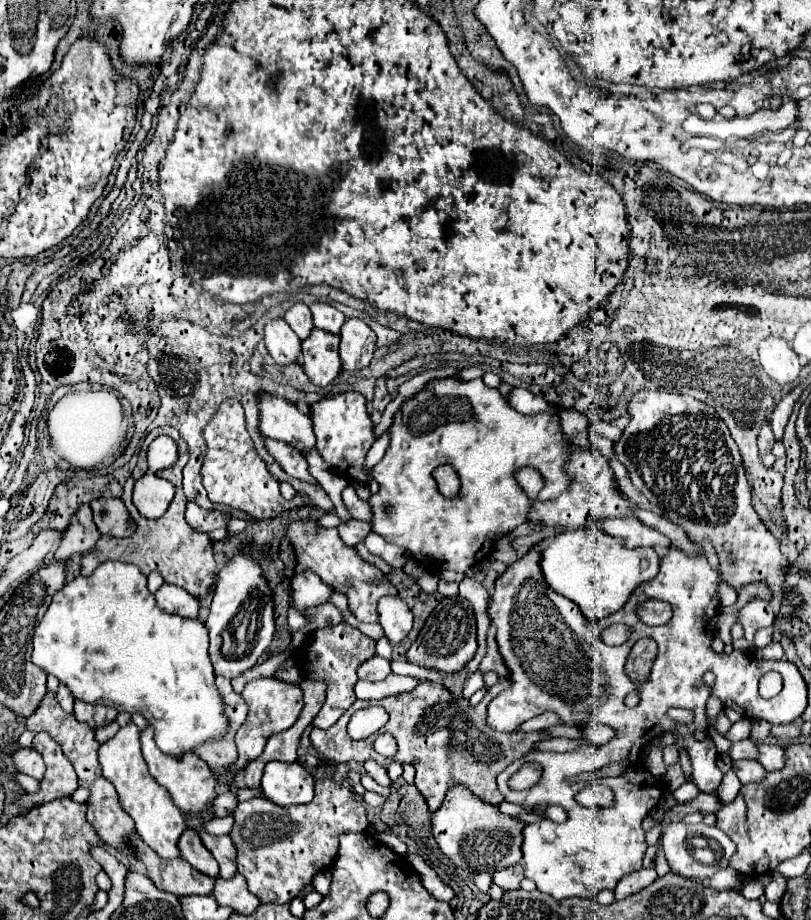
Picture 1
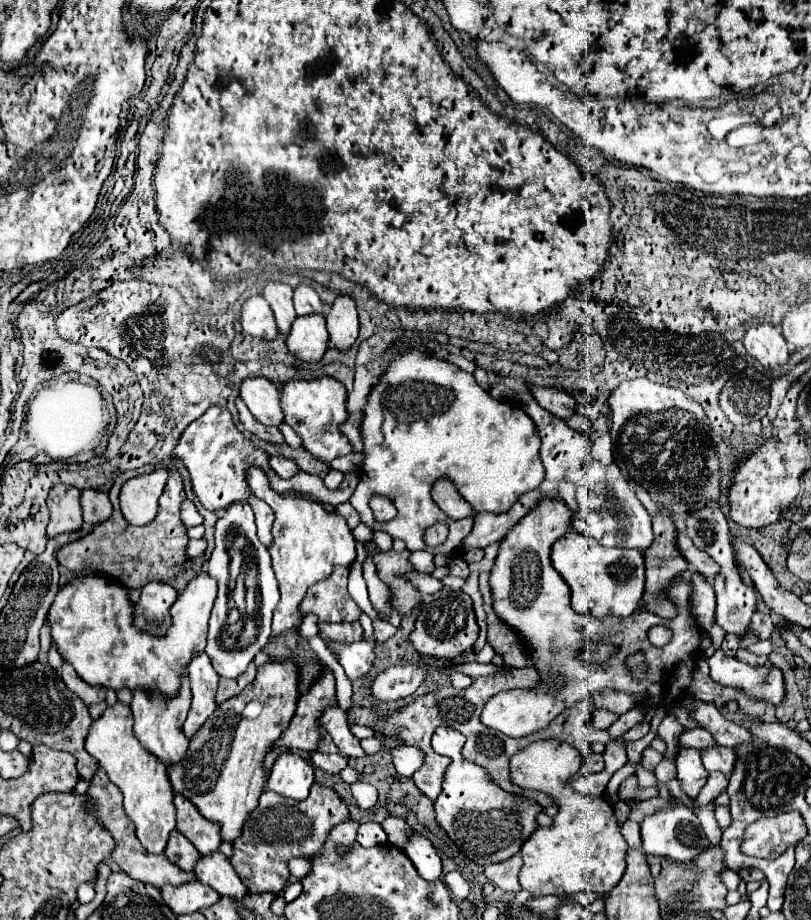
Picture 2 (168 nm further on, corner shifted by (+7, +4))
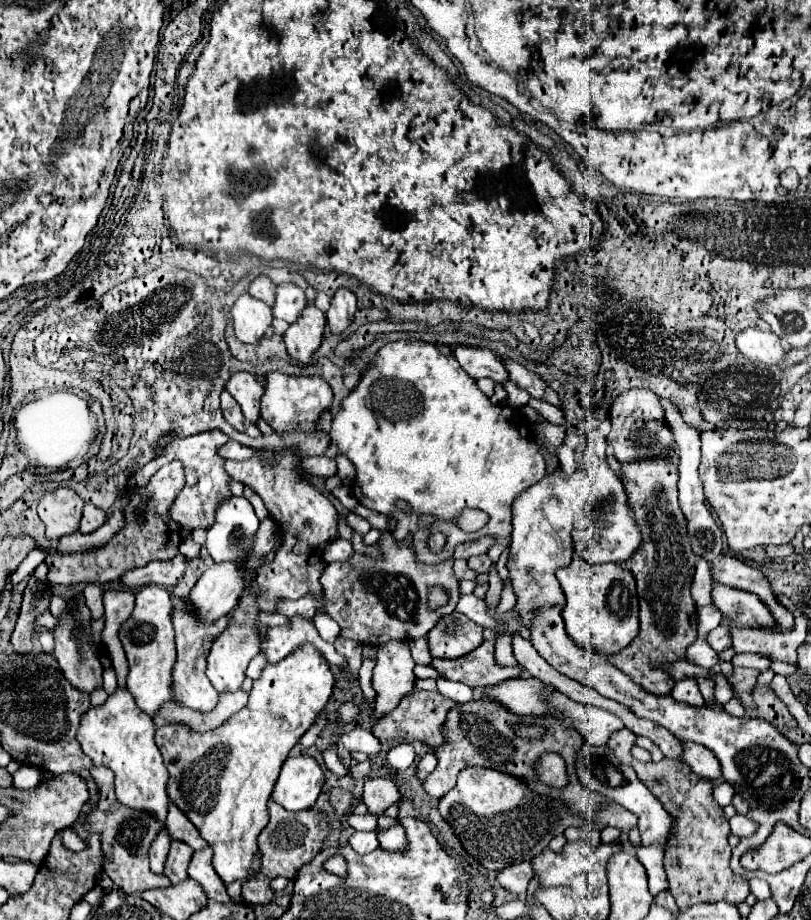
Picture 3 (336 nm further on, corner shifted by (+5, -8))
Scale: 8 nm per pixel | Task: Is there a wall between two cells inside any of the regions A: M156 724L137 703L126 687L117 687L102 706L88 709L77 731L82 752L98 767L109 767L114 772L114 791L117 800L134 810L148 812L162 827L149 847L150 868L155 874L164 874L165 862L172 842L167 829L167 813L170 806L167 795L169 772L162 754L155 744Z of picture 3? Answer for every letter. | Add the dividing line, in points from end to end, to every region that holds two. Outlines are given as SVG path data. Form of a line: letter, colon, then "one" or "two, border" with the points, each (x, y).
A: one

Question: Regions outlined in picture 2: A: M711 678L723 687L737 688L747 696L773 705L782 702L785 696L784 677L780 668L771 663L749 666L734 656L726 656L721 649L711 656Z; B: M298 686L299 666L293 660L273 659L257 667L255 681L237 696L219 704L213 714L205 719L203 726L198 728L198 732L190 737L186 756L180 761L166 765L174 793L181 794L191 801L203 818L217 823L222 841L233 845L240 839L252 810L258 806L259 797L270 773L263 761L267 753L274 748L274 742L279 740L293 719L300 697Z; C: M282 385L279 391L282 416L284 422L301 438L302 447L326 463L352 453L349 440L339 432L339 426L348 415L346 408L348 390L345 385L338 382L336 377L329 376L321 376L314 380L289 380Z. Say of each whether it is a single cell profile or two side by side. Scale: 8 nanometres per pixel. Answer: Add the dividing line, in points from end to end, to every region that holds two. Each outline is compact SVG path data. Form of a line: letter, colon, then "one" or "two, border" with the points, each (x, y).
A: one
B: one
C: one

